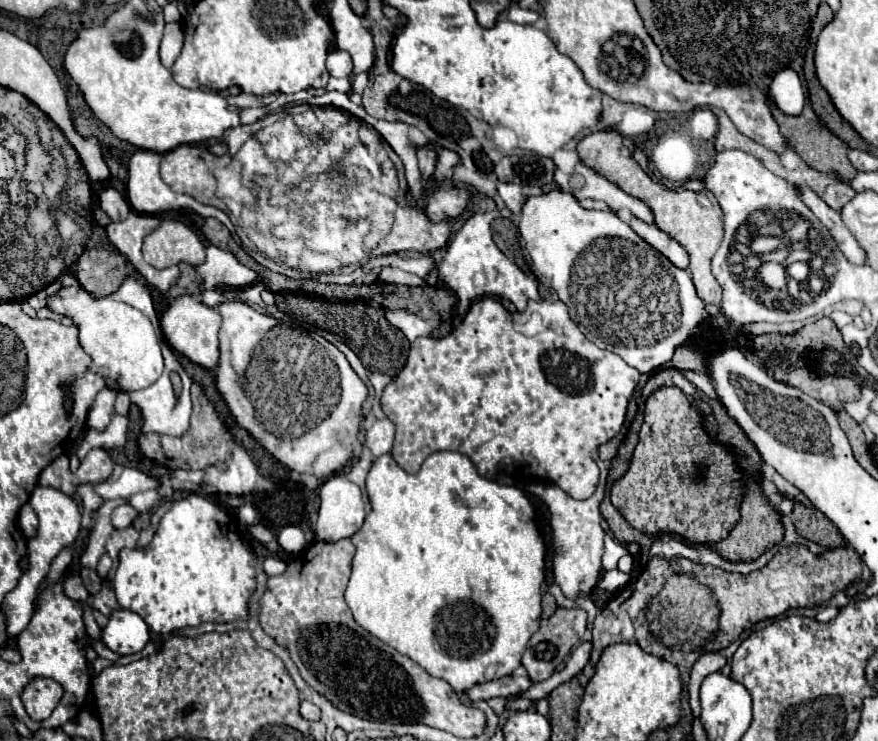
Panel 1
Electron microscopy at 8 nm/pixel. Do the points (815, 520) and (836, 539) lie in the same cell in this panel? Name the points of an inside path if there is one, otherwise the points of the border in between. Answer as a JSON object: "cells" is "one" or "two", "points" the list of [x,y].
{"cells":"one","points":[[822,535]]}

